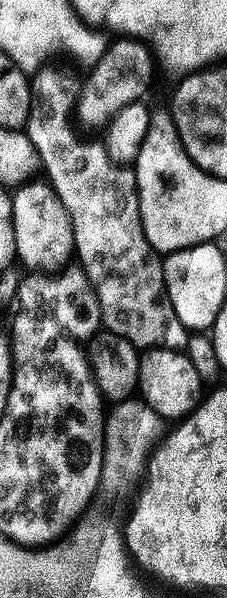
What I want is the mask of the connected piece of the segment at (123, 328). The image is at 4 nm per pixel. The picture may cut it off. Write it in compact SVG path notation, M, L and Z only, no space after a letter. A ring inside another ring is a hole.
M43 67L33 74L30 83L30 114L24 132L39 153L41 168L47 173L45 176L50 188L54 190L60 203L64 203L64 211L68 211L74 232L76 261L88 275L96 291L96 299L102 312L102 325L142 351L159 347L185 350L191 334L184 327L184 323L180 323L172 307L166 293L162 261L144 235L138 202L140 194L134 170L111 159L101 140L81 141L74 134L70 121L72 125L72 110L76 105L76 81L74 85L72 78L65 77L58 69L50 68L54 67Z

